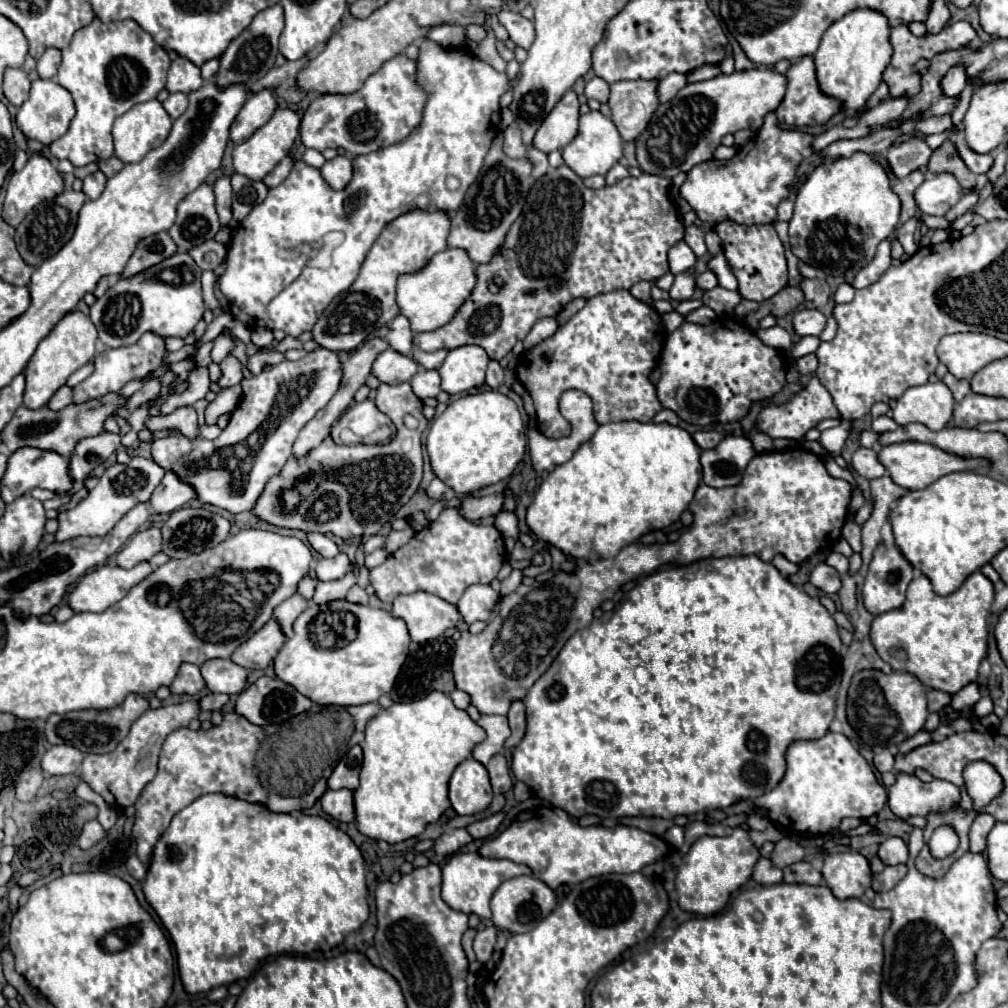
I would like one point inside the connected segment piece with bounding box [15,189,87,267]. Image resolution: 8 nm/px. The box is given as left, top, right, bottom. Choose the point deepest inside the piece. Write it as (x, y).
(49, 226)

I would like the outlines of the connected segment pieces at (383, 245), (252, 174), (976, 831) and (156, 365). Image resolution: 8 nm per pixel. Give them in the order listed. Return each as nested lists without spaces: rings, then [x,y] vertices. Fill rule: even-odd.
[[[423,209],[407,211],[391,223],[387,223],[387,227],[373,243],[371,251],[367,253],[367,259],[363,261],[355,283],[345,293],[339,293],[315,323],[315,343],[329,351],[353,351],[379,327],[387,325],[395,315],[399,315],[399,307],[395,303],[397,277],[403,273],[415,273],[423,269],[435,253],[445,251],[449,225],[451,223],[447,211]]]
[[[287,107],[285,109],[277,109],[273,113],[273,117],[249,137],[249,141],[245,141],[243,145],[237,145],[233,149],[235,173],[245,175],[251,181],[261,181],[293,147],[293,143],[295,143],[295,139],[299,135],[299,123],[301,123],[301,119],[299,119],[299,115],[295,111],[291,111]]]
[[[979,813],[977,819],[971,825],[969,831],[969,843],[971,843],[971,851],[973,853],[983,853],[987,847],[987,835],[991,831],[991,827],[995,825],[995,819],[987,813]]]
[[[145,333],[135,345],[129,347],[119,347],[119,349],[105,349],[101,355],[93,359],[95,371],[73,389],[73,401],[81,403],[89,397],[101,397],[109,391],[121,391],[125,383],[133,381],[135,377],[145,377],[145,375],[163,375],[165,365],[161,365],[161,357],[165,355],[165,339],[157,337],[153,333]]]

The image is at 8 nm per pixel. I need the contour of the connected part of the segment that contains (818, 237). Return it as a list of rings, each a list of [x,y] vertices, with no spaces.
[[[855,153],[851,157],[841,157],[837,161],[827,161],[819,165],[809,179],[801,185],[797,199],[795,199],[795,209],[793,217],[789,221],[789,245],[791,251],[797,259],[805,261],[811,267],[829,267],[831,275],[843,275],[847,283],[853,281],[853,273],[861,267],[865,267],[873,255],[877,245],[887,239],[893,229],[899,223],[899,209],[901,201],[899,197],[891,191],[889,177],[883,171],[883,167],[873,161],[871,155],[867,153]]]

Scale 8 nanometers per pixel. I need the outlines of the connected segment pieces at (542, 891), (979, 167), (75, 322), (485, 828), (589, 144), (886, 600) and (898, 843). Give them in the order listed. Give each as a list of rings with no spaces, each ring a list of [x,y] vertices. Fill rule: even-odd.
[[[523,875],[509,879],[507,883],[501,883],[501,887],[495,891],[495,895],[491,897],[491,911],[493,911],[491,921],[509,933],[527,933],[533,927],[537,927],[555,909],[555,905],[557,895],[551,887],[547,887],[537,877]]]
[[[953,127],[953,143],[957,145],[957,151],[961,155],[961,159],[967,163],[967,167],[973,171],[973,173],[987,173],[993,165],[993,157],[987,153],[987,155],[981,155],[981,153],[975,153],[967,147],[965,143],[965,137],[963,137],[963,131],[961,127]]]
[[[81,311],[67,313],[53,331],[39,343],[35,349],[27,369],[27,387],[25,387],[25,407],[27,409],[41,409],[47,405],[47,401],[53,397],[53,393],[63,387],[73,371],[83,367],[89,359],[95,355],[95,341],[97,341],[97,329],[91,323],[91,319]]]
[[[504,813],[491,815],[491,817],[483,819],[483,821],[477,821],[477,823],[469,825],[469,827],[467,827],[467,831],[469,831],[469,835],[471,835],[473,839],[485,839],[485,837],[491,837],[491,835],[497,831],[497,827],[501,825],[501,821],[503,821],[504,818]]]
[[[589,111],[587,115],[581,115],[579,119],[579,131],[575,139],[563,147],[563,159],[565,163],[579,175],[579,177],[593,177],[593,175],[605,175],[623,155],[623,139],[615,127],[615,123],[605,117],[601,111]]]
[[[881,541],[869,563],[869,573],[863,585],[865,609],[879,615],[901,607],[905,601],[905,589],[913,577],[915,569],[903,557],[899,547],[887,547]]]
[[[889,837],[881,843],[879,847],[879,857],[885,865],[899,865],[899,863],[907,863],[907,845],[903,839],[899,837]]]

